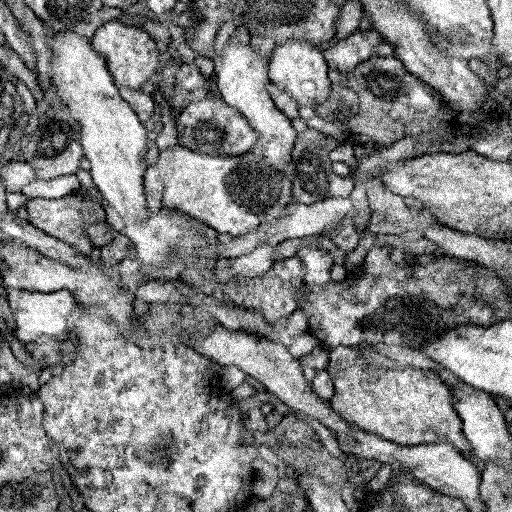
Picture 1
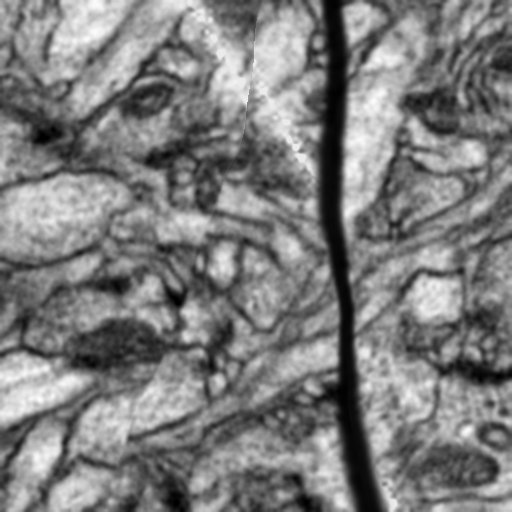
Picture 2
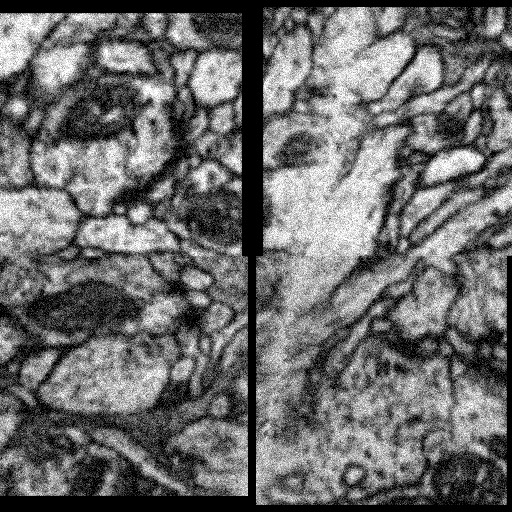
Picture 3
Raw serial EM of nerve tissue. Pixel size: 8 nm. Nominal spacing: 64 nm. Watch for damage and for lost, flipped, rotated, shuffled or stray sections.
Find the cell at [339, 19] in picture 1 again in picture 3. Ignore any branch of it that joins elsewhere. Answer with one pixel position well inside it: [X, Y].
[155, 19]

